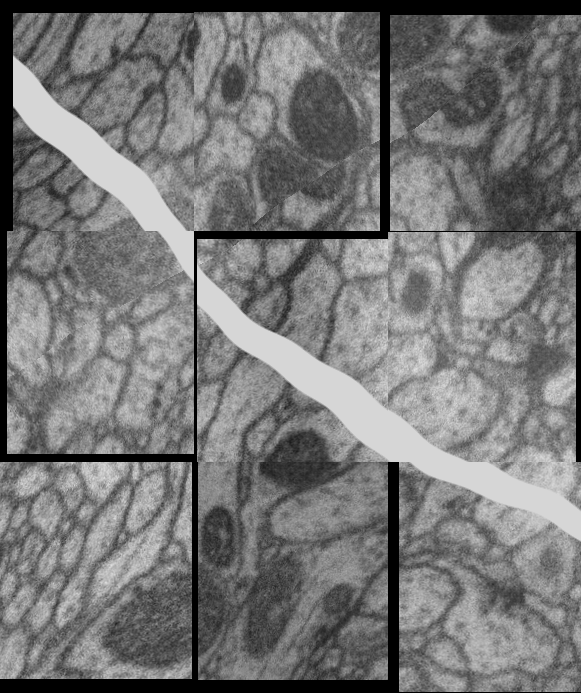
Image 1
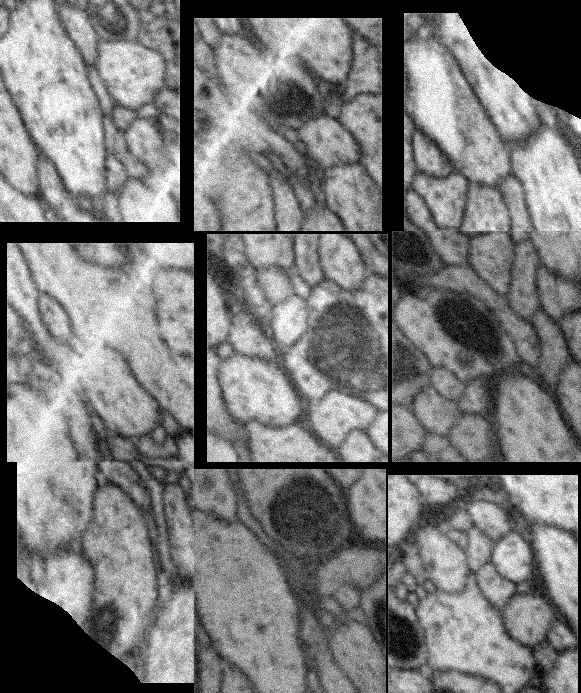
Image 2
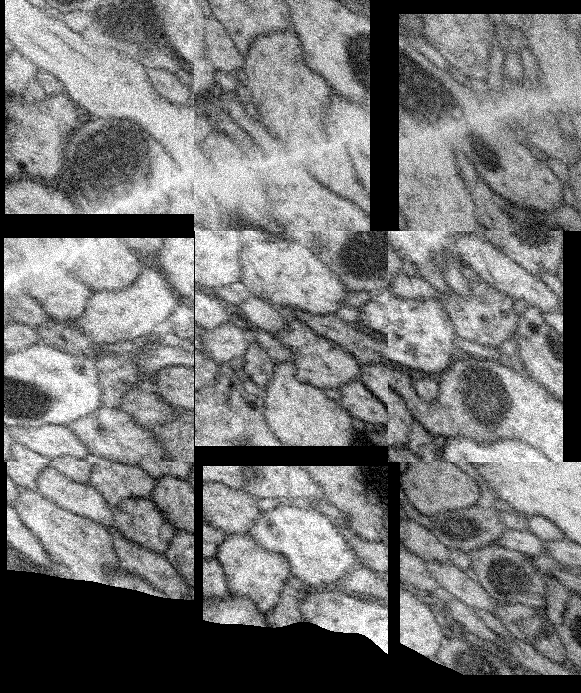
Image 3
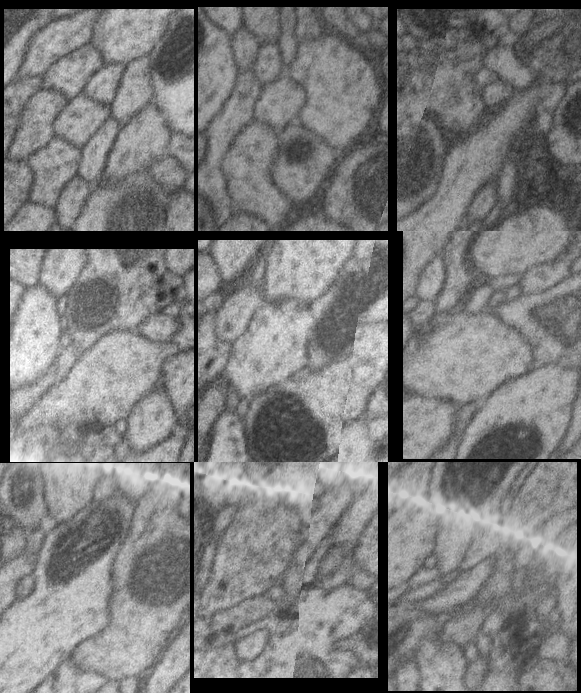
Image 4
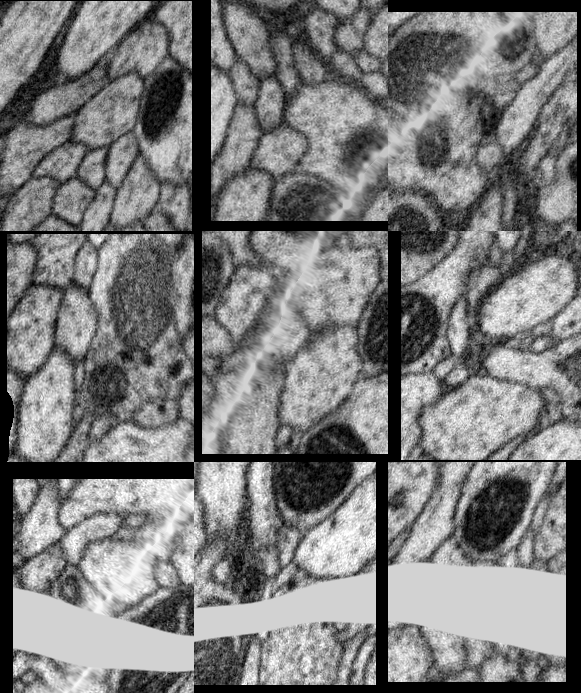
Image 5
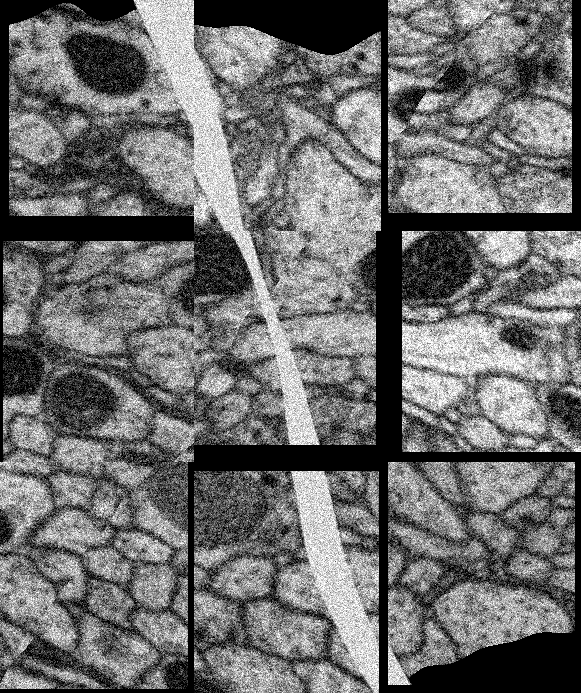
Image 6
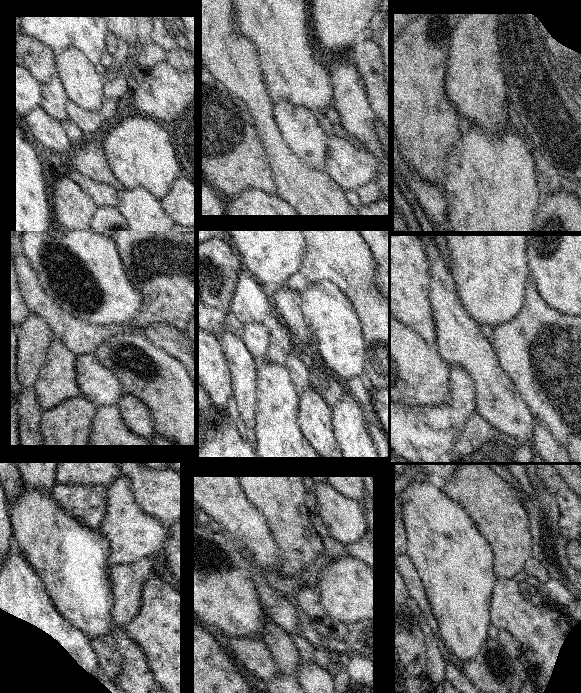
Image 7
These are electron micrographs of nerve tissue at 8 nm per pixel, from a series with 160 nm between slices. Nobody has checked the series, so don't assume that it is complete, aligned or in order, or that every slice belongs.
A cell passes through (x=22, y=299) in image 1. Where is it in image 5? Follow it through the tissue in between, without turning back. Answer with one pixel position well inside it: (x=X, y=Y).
(x=46, y=410)

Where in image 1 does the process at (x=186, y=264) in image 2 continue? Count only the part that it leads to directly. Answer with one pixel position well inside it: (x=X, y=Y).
(x=150, y=494)

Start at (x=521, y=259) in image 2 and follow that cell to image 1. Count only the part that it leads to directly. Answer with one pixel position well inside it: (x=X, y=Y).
(x=37, y=208)

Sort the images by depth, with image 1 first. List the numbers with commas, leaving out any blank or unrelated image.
1, 6, 5, 4, 3, 7, 2

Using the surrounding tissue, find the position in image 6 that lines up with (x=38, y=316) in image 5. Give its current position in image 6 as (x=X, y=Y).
(x=266, y=617)

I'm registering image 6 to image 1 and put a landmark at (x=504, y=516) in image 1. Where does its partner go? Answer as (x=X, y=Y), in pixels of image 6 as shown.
(x=435, y=95)

